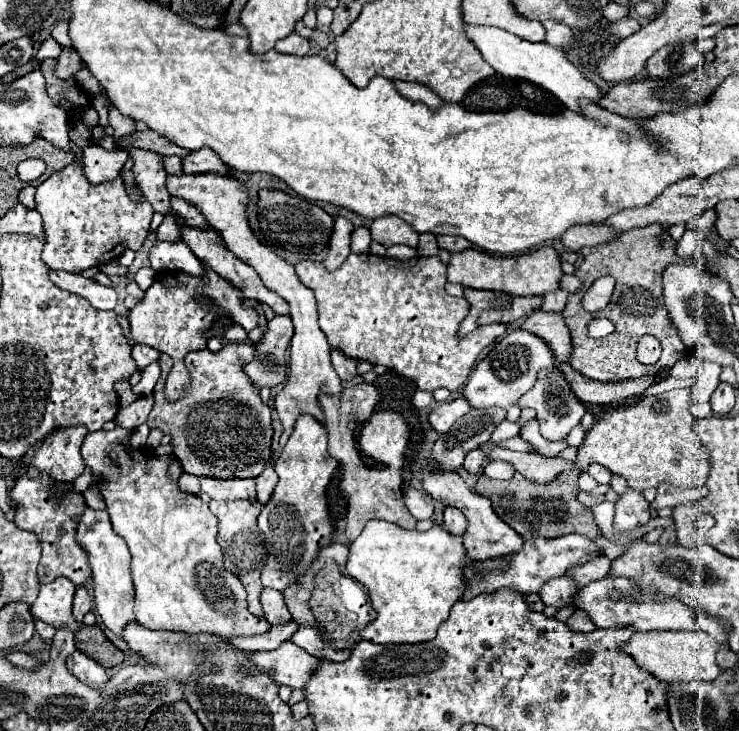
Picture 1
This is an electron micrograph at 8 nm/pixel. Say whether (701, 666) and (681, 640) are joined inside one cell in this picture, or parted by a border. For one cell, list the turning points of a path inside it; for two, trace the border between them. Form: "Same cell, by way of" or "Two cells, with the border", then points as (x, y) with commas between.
Same cell, by way of (685, 654)

